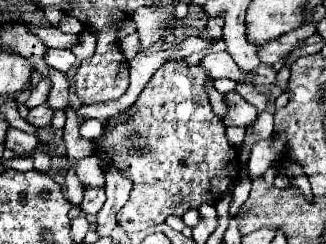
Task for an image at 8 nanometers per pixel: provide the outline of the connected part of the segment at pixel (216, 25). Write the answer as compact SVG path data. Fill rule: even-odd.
M208 18L208 26L198 36L206 40L220 40L222 38L222 20Z

